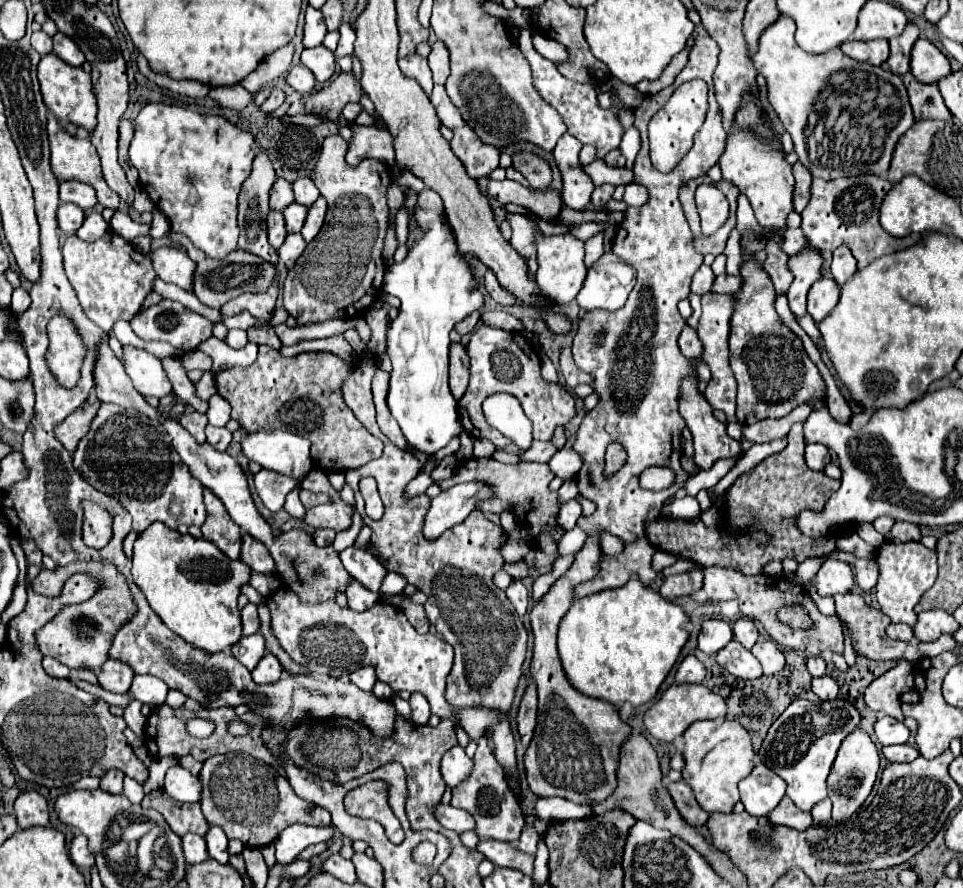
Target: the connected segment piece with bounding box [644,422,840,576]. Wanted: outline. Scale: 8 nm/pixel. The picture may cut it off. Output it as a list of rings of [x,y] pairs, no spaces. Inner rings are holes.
[[[796,422],[790,432],[788,432],[788,446],[782,454],[778,454],[778,458],[768,458],[768,462],[762,462],[762,466],[758,466],[756,470],[752,470],[750,474],[742,474],[742,478],[738,478],[724,494],[724,512],[722,512],[722,530],[720,532],[712,532],[706,530],[704,522],[690,522],[690,520],[672,520],[672,518],[656,518],[646,522],[644,532],[646,538],[664,552],[670,552],[678,558],[686,558],[692,562],[706,566],[724,566],[724,568],[736,568],[742,570],[744,574],[762,574],[762,566],[770,560],[784,560],[784,558],[794,558],[798,564],[802,564],[806,558],[816,558],[822,556],[826,552],[832,552],[836,549],[836,534],[826,534],[820,538],[812,538],[812,536],[804,535],[798,530],[796,518],[802,510],[822,510],[826,500],[840,488],[840,480],[832,480],[826,478],[822,472],[814,472],[806,466],[804,462],[804,424]],[[754,532],[764,532],[770,534],[770,542],[756,542],[752,538]]]

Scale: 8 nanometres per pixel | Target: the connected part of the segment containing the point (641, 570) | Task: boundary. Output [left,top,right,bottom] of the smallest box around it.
[574,536,656,600]

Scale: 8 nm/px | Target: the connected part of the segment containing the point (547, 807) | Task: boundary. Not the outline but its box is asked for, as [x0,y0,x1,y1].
[536,798,592,820]

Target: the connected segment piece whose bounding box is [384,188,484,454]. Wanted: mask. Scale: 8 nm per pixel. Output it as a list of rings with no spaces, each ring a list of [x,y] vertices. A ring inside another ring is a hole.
[[[424,188],[418,194],[412,218],[422,228],[424,236],[408,250],[408,256],[402,262],[394,262],[384,276],[384,292],[400,298],[402,302],[400,314],[394,322],[390,322],[386,336],[386,354],[392,362],[388,408],[412,446],[426,454],[436,454],[462,432],[462,424],[458,422],[458,404],[448,388],[450,332],[460,320],[484,306],[484,294],[478,292],[478,282],[474,280],[470,264],[458,252],[454,232],[444,216],[444,204],[434,190]]]

